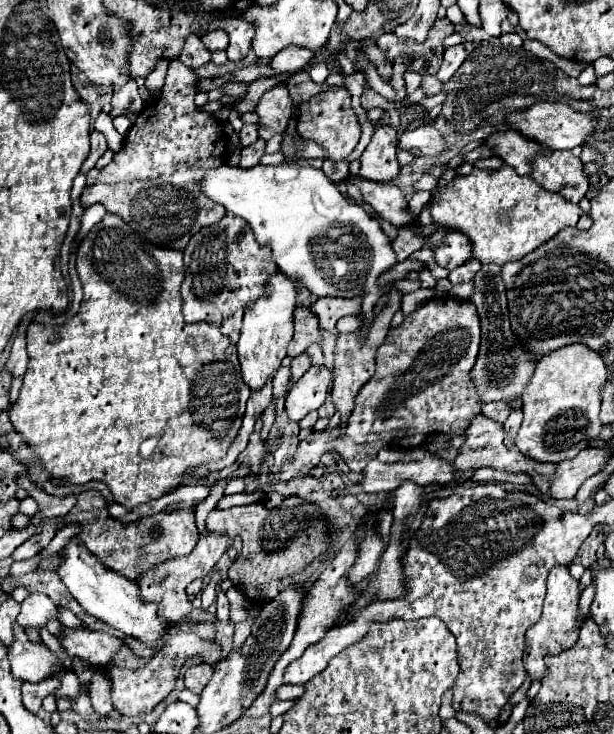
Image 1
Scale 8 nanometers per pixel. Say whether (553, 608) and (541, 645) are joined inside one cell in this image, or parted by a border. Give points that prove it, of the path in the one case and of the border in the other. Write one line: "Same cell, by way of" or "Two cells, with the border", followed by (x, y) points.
Same cell, by way of (545, 627)

